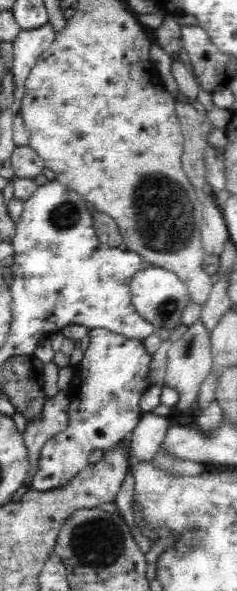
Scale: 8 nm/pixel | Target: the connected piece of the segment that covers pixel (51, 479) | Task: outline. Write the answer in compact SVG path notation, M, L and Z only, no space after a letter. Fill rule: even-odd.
M103 328L89 329L88 338L90 338L89 346L79 365L74 367L73 380L67 390L70 397L68 426L66 430L44 444L38 458L38 470L32 478L31 490L48 492L64 488L88 465L87 459L94 450L100 450L104 454L110 448L120 445L122 441L131 446L132 432L143 413L139 407L139 400L150 387L148 371L153 354L146 352L142 340L129 339L123 334L116 334Z

